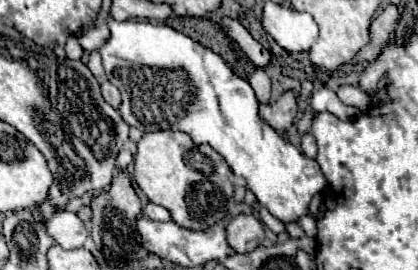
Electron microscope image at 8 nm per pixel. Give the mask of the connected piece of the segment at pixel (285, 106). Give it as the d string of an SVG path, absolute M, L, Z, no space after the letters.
M286 91L272 105L260 105L260 117L280 133L286 131L294 123L296 111L298 111L298 103L296 103L296 93L294 91Z

